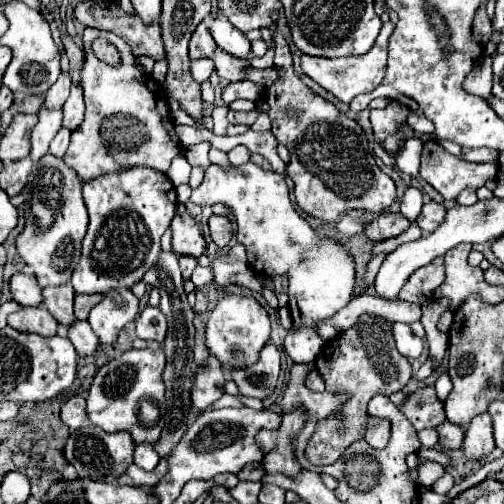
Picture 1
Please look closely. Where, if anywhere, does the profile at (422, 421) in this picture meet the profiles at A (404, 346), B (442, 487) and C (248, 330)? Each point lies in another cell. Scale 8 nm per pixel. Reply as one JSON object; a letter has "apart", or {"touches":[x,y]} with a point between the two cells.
{"A":"apart","B":"apart","C":"apart"}

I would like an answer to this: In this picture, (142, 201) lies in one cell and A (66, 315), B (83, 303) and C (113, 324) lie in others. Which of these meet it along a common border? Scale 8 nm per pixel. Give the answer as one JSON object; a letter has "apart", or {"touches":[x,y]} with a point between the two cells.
{"A":{"touches":[72,287]},"B":{"touches":[90,294]},"C":{"touches":[116,289]}}

